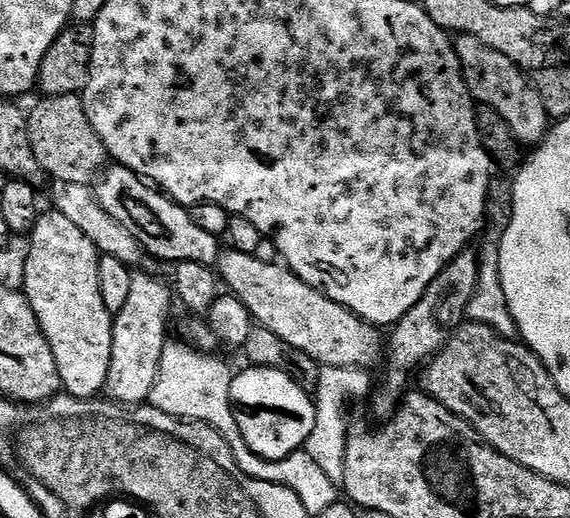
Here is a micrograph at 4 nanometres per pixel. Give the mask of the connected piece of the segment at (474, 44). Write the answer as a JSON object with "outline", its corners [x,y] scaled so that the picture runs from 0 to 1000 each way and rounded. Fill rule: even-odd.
{"outline":[[[804,68],[796,75],[796,100],[804,104],[804,116],[811,127],[811,147],[818,151],[818,168],[825,176],[826,191],[832,193],[833,201],[861,207],[870,218],[877,218],[877,226],[884,226],[891,249],[898,249],[904,276],[942,280],[958,266],[958,255],[968,243],[968,224],[954,210],[954,195],[944,185],[937,162],[916,143],[905,124],[891,118],[891,110],[884,110],[884,102],[870,102],[870,95],[856,95],[856,87],[835,79],[835,71],[826,68]]]}

